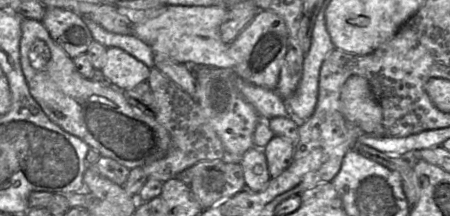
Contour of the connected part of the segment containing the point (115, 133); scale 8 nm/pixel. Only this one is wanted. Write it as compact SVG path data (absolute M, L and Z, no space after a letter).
M24 18L21 27L22 70L31 95L53 123L129 169L166 156L171 138L154 116L132 106L122 90L80 75L74 59L52 39L42 21Z

